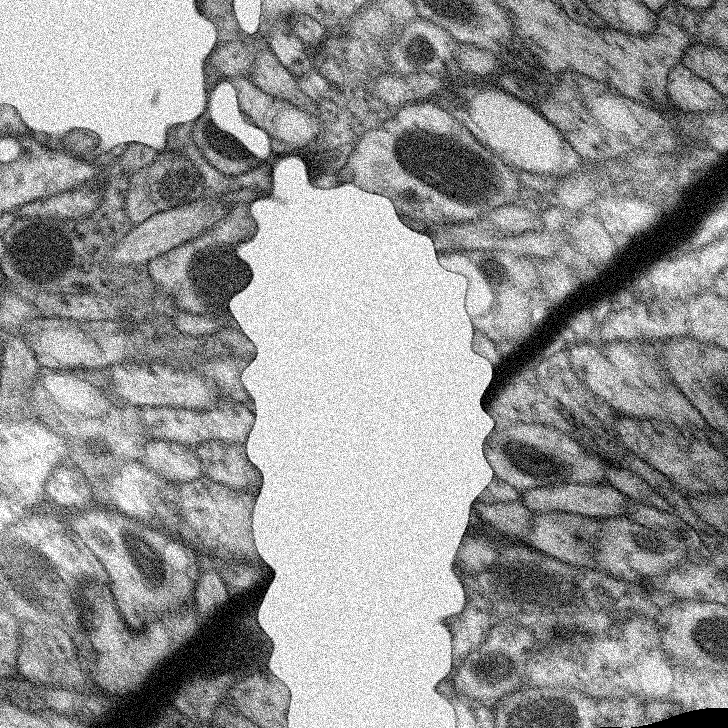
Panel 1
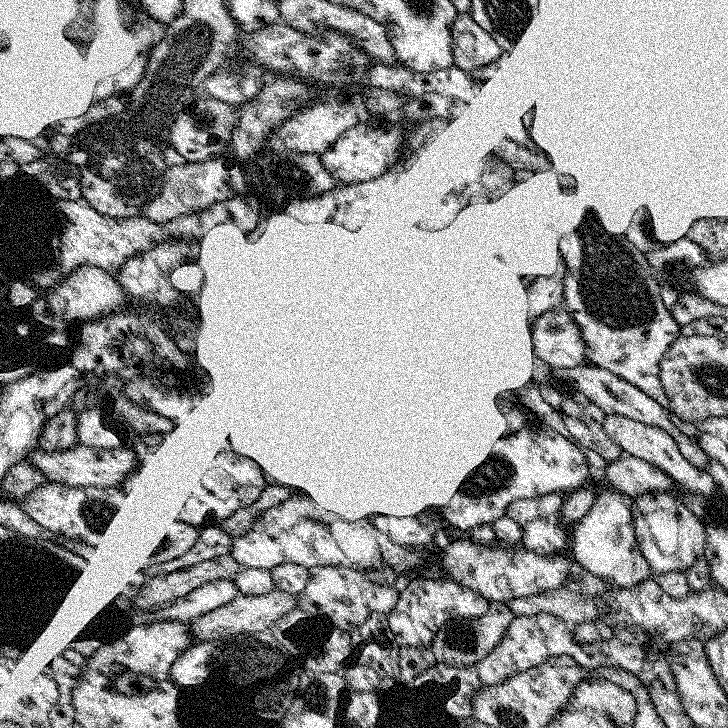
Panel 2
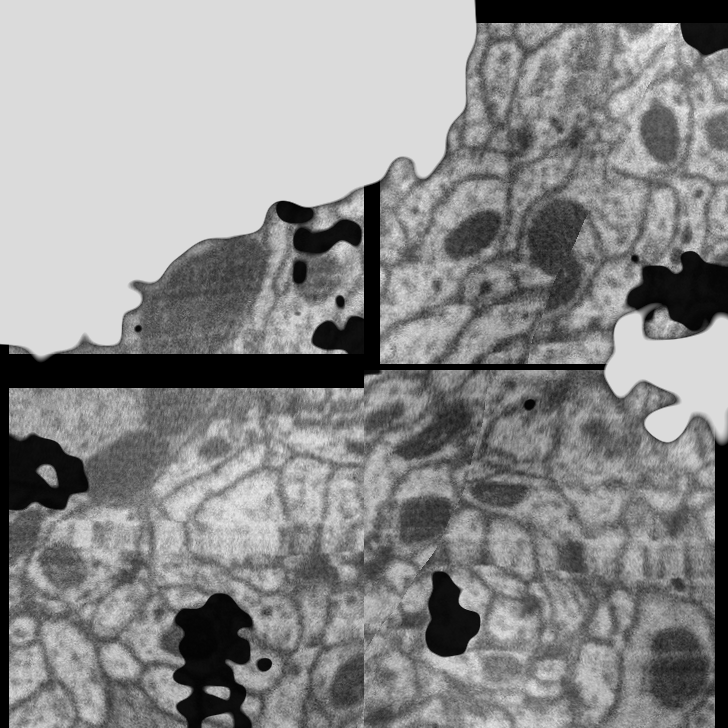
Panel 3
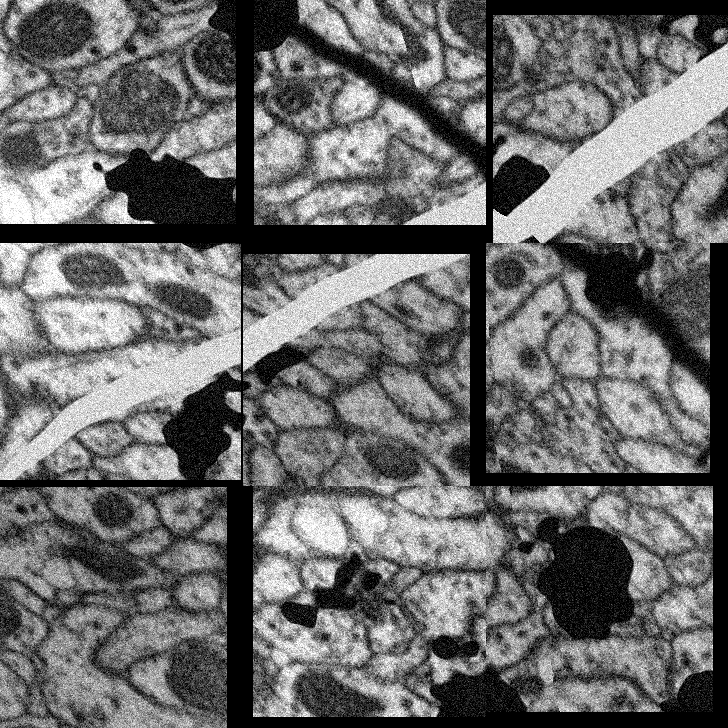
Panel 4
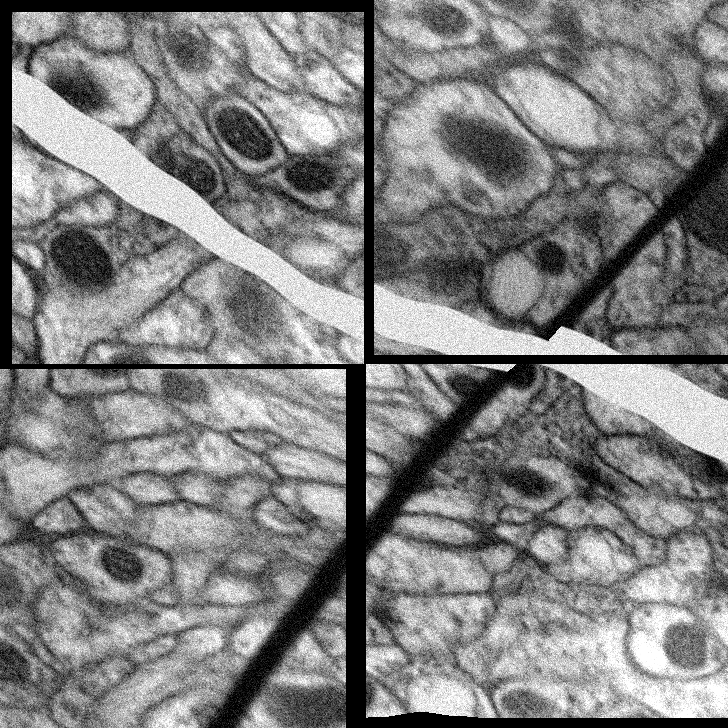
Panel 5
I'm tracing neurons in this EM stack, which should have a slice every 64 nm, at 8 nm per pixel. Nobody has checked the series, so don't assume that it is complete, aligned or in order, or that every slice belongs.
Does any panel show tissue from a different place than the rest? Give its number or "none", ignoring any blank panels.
3

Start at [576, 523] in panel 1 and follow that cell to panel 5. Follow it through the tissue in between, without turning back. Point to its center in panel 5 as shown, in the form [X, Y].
[548, 545]

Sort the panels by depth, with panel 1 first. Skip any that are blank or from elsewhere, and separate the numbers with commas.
1, 5, 4, 2

